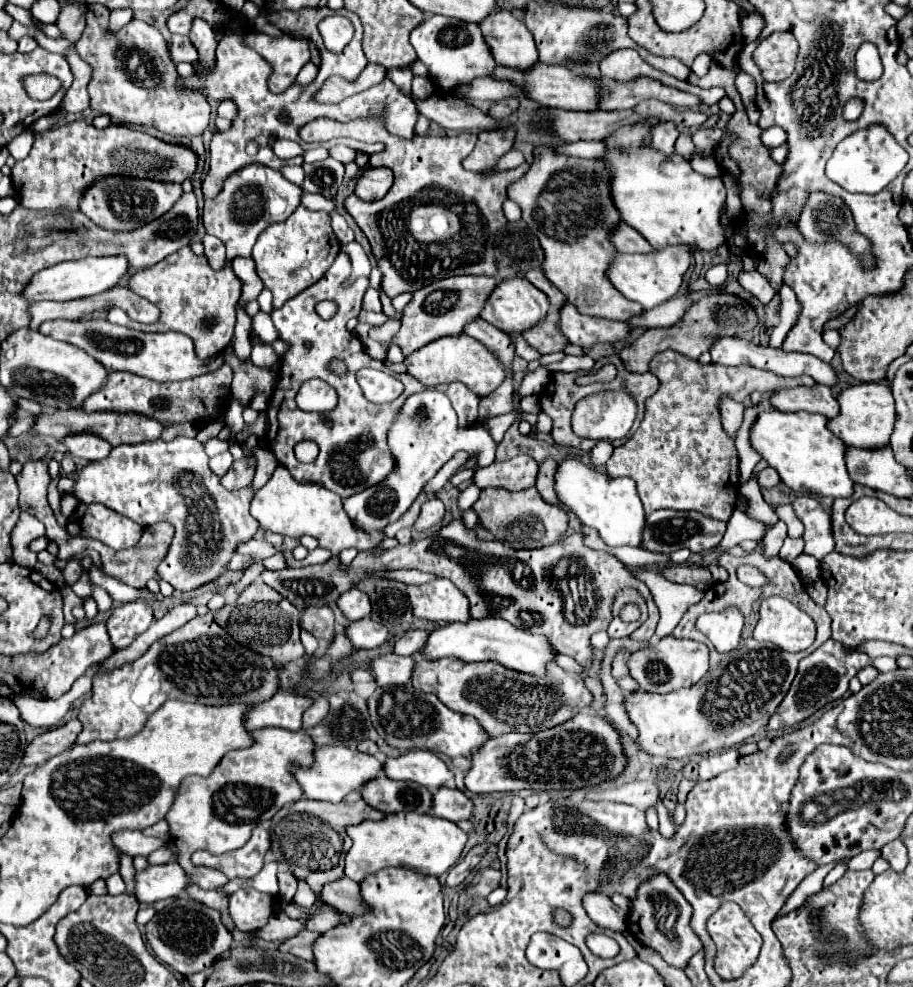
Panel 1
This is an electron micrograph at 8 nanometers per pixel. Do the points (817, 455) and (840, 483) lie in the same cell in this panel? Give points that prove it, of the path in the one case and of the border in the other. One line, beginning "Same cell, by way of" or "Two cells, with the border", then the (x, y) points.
Same cell, by way of (829, 471)

